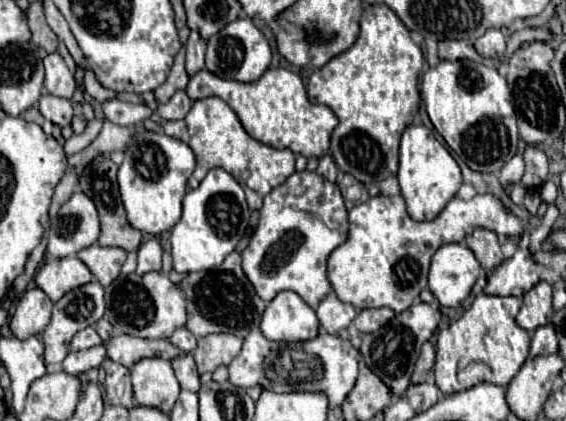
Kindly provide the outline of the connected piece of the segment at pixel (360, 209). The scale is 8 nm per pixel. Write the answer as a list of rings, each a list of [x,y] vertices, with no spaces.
[[[477,194],[469,202],[449,200],[445,210],[431,222],[415,222],[405,210],[403,196],[373,196],[349,212],[349,238],[335,248],[327,262],[327,274],[339,300],[363,308],[407,310],[427,286],[429,262],[435,250],[449,242],[463,242],[475,228],[491,230],[499,236],[521,236],[527,226],[495,194]]]

